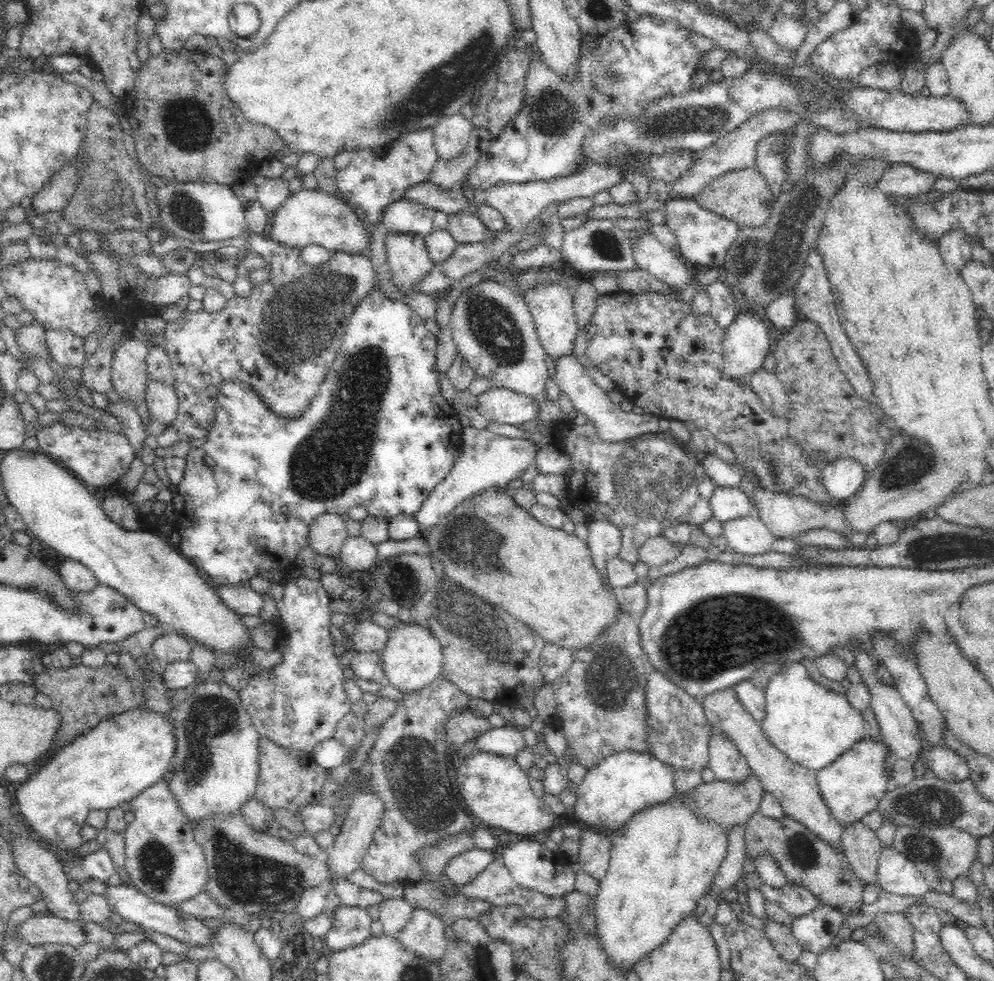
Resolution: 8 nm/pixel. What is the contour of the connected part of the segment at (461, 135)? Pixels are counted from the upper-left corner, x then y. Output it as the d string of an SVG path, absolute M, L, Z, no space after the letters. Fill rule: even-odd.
M459 112L452 116L440 118L435 128L432 128L432 146L434 147L437 158L447 162L458 158L460 152L466 148L471 138L473 126L470 121L466 120Z

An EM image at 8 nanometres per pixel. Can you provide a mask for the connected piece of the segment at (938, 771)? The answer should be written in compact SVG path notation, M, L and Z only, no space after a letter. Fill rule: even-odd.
M927 749L924 757L930 760L929 770L934 778L954 784L954 782L964 782L969 779L969 766L952 749Z

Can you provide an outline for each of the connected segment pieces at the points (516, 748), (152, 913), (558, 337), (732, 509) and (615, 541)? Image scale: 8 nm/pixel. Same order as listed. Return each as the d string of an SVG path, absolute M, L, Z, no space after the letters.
M508 725L488 730L476 739L474 746L475 751L510 758L525 747L525 741L522 732Z
M120 884L114 887L108 887L105 891L105 896L106 899L108 899L112 914L119 915L123 920L135 922L140 926L160 932L160 934L171 936L176 940L180 940L180 942L185 942L189 948L206 948L212 952L212 948L216 940L218 940L218 933L210 928L210 926L206 926L204 922L196 920L195 918L180 917L177 913L177 909L174 909L174 907L158 904L151 898L148 898L148 896L138 892L138 890L132 886Z
M540 286L536 290L528 290L523 296L534 317L537 336L541 341L546 356L548 356L548 360L555 367L558 367L559 363L565 360L566 357L576 358L574 346L576 346L576 337L580 324L578 324L576 318L571 292L559 286Z
M714 487L709 507L711 516L724 524L735 518L745 517L753 513L752 505L740 487Z
M594 517L588 521L586 541L600 573L606 577L603 564L610 557L619 555L623 544L620 525L610 517Z

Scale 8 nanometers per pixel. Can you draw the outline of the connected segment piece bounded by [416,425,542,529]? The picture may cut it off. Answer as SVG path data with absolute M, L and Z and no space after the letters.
M470 425L464 426L462 449L453 468L440 484L434 487L432 494L416 514L416 519L420 521L422 528L427 529L435 525L440 517L448 516L464 500L490 488L508 487L513 481L520 479L530 466L535 466L540 450L542 442L536 442L532 438L510 438L488 429L478 430Z

